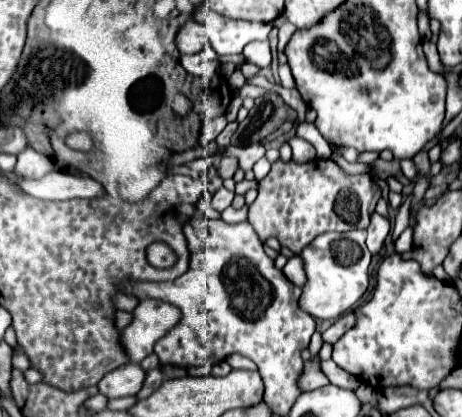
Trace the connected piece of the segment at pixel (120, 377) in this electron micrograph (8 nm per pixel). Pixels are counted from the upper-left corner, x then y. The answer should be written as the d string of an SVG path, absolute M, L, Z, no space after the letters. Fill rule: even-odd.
M128 363L128 365L122 365L122 367L110 371L108 375L104 375L104 379L98 383L98 389L108 399L130 397L142 389L144 379L146 379L144 369L136 363Z

